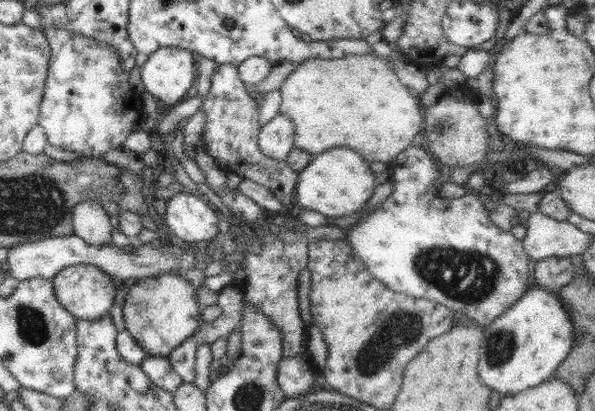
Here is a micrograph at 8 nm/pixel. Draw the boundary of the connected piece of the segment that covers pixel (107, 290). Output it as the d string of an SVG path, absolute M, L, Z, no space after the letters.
M91 264L65 266L51 281L58 302L78 319L84 320L98 320L109 315L119 287L107 272Z

